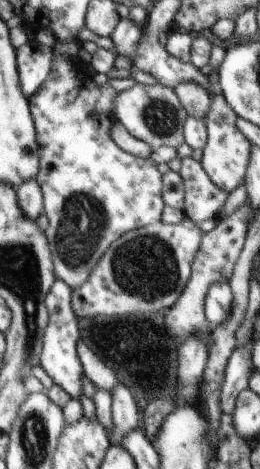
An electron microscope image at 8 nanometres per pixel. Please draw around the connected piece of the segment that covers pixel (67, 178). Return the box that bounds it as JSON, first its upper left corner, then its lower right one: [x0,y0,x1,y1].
[29,40,165,288]

